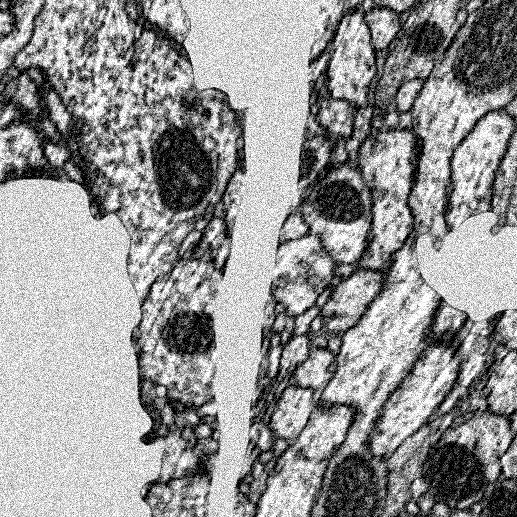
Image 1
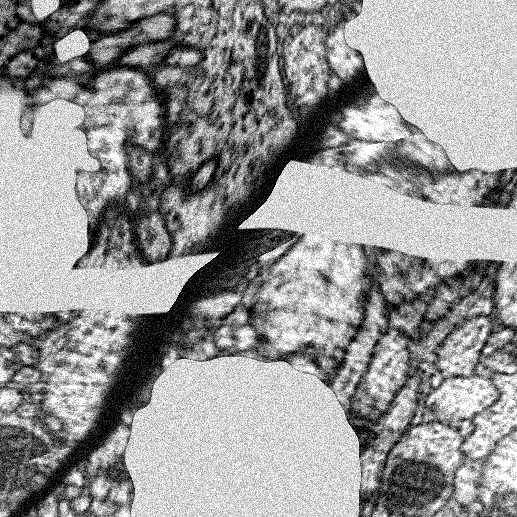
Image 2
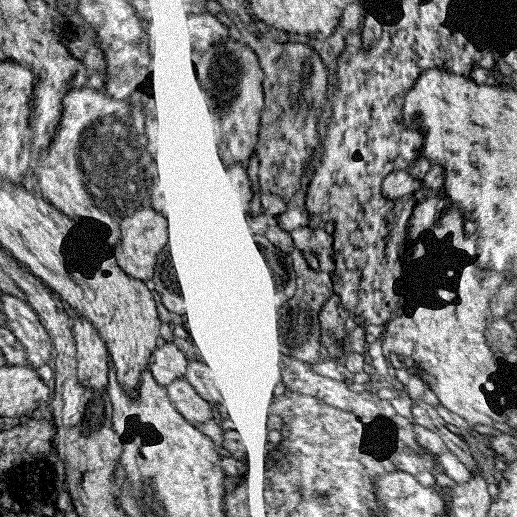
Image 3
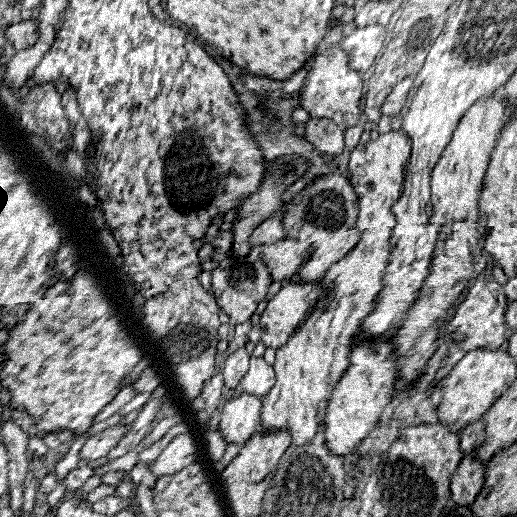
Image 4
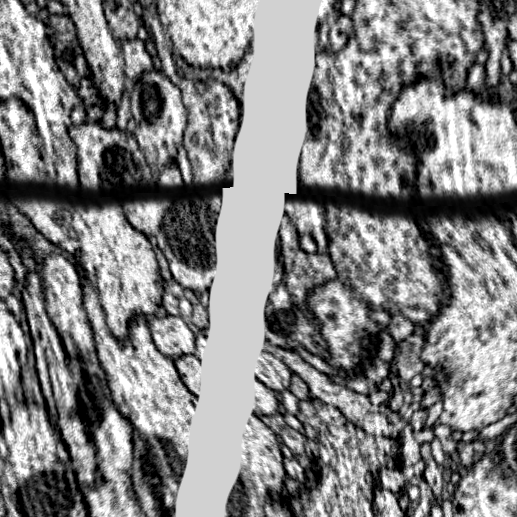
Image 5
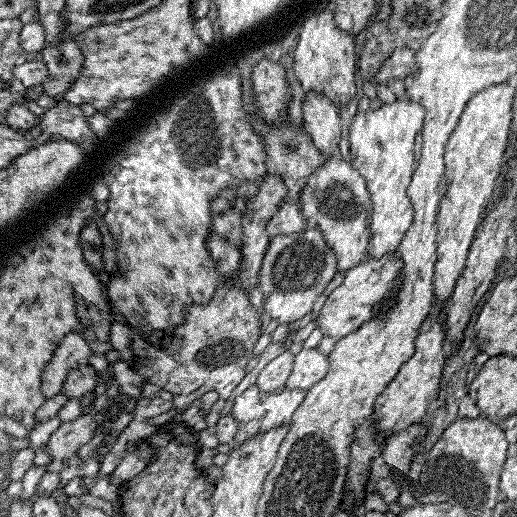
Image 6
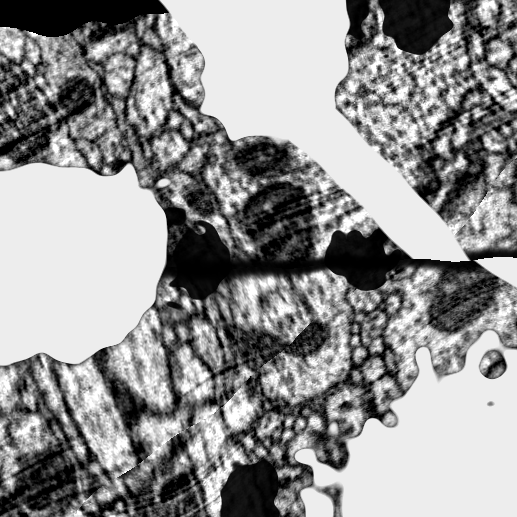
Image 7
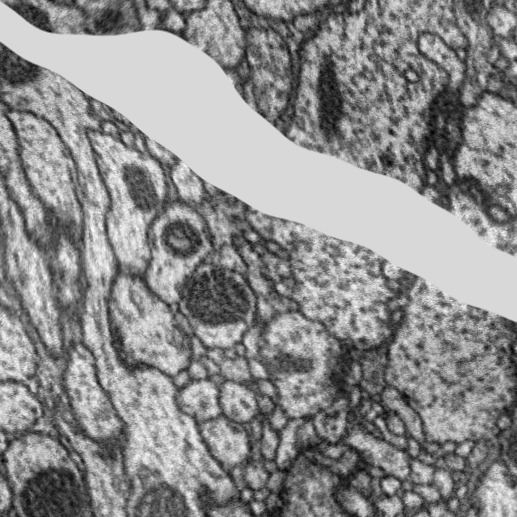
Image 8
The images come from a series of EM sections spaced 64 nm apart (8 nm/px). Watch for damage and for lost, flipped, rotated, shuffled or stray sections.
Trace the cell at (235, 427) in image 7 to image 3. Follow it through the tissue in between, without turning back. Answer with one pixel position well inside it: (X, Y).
(183, 397)

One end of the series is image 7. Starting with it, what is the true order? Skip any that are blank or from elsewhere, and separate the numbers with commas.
7, 1, 4, 6, 8, 2, 5, 3

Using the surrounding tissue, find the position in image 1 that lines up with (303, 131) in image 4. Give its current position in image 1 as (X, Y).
(320, 121)

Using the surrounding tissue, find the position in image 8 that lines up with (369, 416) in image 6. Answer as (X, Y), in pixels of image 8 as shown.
(137, 445)

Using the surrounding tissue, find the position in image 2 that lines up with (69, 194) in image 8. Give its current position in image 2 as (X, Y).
(408, 146)

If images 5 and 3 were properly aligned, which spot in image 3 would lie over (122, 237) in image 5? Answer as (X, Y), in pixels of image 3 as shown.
(126, 286)

